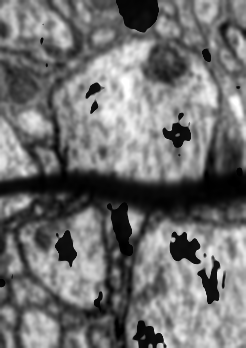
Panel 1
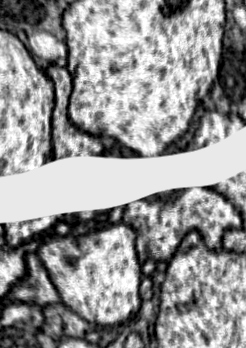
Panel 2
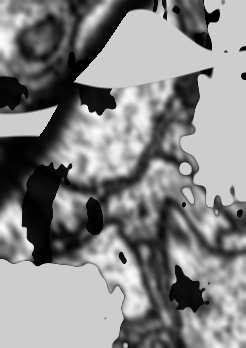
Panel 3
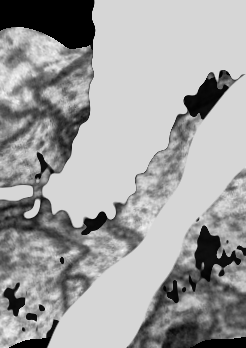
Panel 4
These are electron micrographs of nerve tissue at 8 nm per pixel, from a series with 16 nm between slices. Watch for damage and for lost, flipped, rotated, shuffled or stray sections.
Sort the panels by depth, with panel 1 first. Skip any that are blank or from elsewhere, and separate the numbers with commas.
1, 2, 3, 4

